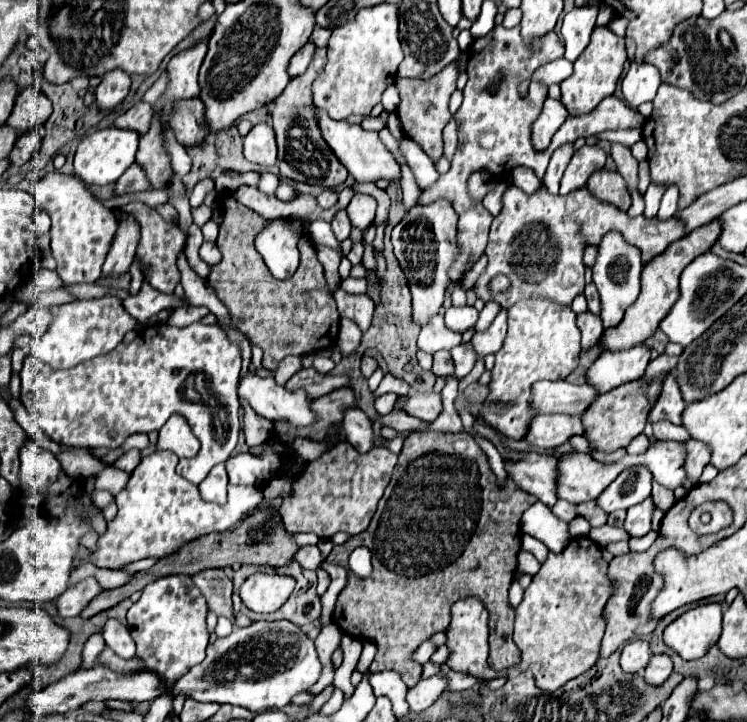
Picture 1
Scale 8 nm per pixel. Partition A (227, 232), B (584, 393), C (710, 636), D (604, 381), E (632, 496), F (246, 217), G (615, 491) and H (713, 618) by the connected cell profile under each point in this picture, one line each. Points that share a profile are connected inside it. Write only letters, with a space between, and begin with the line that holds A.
A F
B
C H
D
E G

